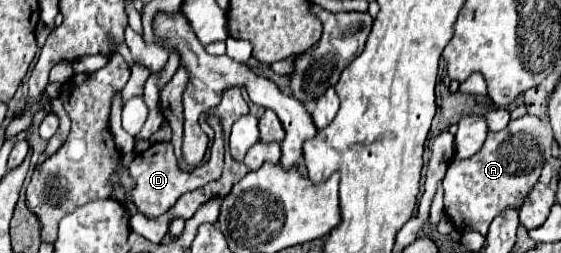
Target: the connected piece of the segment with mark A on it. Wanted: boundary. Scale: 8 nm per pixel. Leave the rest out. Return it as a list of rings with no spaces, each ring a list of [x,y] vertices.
[[[524,115],[524,117],[516,119],[516,121],[510,121],[508,127],[498,131],[498,133],[488,131],[486,141],[484,141],[482,149],[476,155],[466,157],[466,159],[454,159],[452,165],[448,167],[448,173],[446,173],[446,177],[442,181],[442,187],[444,187],[444,213],[448,215],[448,219],[456,225],[456,229],[460,233],[478,231],[478,233],[486,235],[488,225],[492,223],[494,217],[504,213],[508,207],[522,207],[528,193],[532,191],[532,187],[540,179],[542,165],[544,165],[544,153],[542,153],[540,119],[538,117]]]

